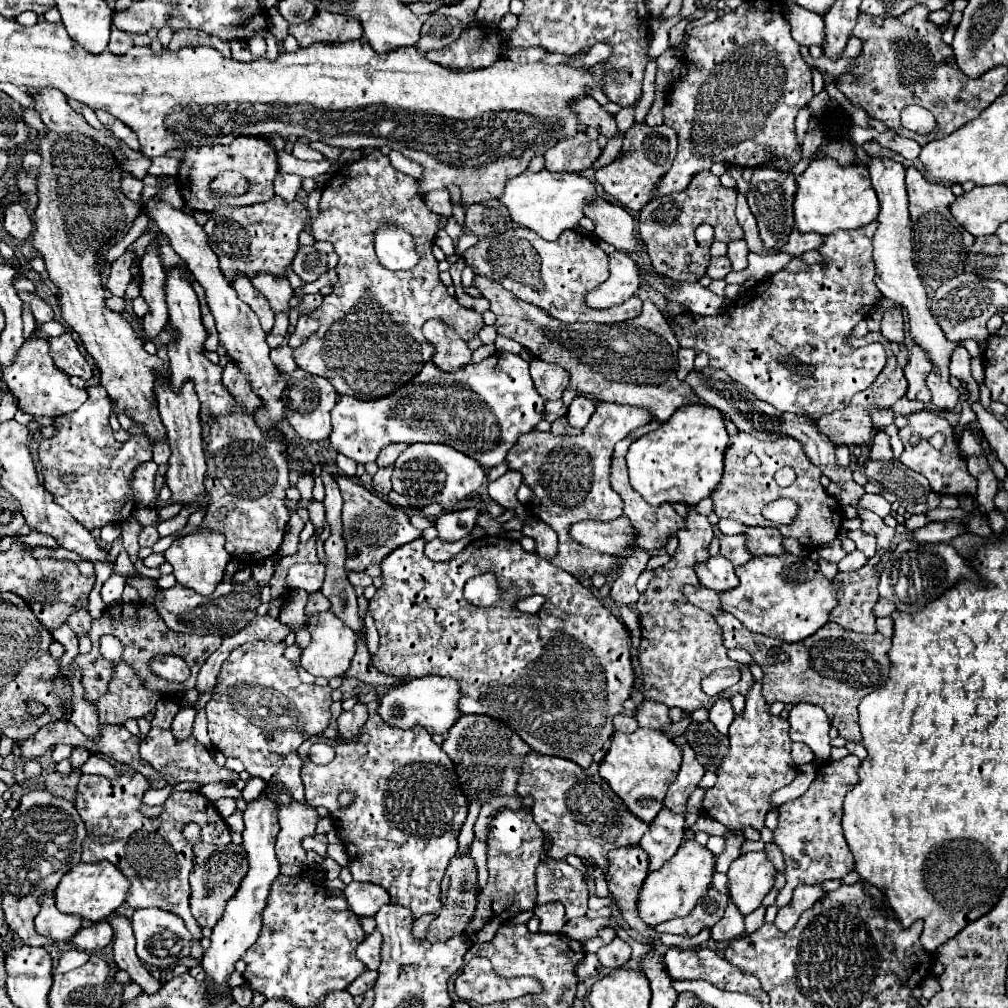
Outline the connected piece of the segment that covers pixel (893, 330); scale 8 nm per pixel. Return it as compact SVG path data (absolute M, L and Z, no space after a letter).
M899 309L887 311L883 315L883 323L881 323L881 333L887 341L895 341L899 345L903 345L905 341L905 331L903 331L903 315Z

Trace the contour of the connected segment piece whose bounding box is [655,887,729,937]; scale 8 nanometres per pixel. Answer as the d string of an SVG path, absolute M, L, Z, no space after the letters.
M709 887L705 897L699 899L697 907L683 919L671 919L655 927L657 933L675 933L675 935L697 935L701 929L713 927L721 917L729 903L729 895L719 893L717 889Z

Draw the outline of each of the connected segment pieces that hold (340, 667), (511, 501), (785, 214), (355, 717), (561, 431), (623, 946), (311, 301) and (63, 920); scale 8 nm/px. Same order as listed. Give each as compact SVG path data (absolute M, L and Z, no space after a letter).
M331 611L311 615L307 627L311 631L311 643L303 651L301 667L305 667L313 677L325 677L325 679L341 677L349 669L349 663L355 655L355 639L357 639L355 631L345 627L345 623L341 623L341 619L337 619Z
M507 471L503 477L489 483L489 495L505 509L513 509L517 501L517 489L521 485L521 475L517 471Z
M763 165L755 167L747 201L749 201L749 207L755 215L755 219L757 219L759 233L761 233L765 247L781 249L789 231L795 229L795 223L793 223L793 195L795 195L795 191L797 191L797 183L791 173L785 175L783 171L773 171Z
M357 703L351 711L343 711L337 719L337 731L341 739L357 739L367 721L367 709L363 703Z
M563 415L563 417L559 417L559 419L555 419L555 421L551 423L551 433L553 433L553 435L577 435L577 433L581 433L581 431L569 427L567 417Z
M615 937L609 945L597 951L597 959L605 969L619 969L629 961L629 957L631 957L631 947L619 937Z
M320 293L309 294L304 296L299 303L298 307L292 308L289 312L289 323L293 326L296 325L299 315L309 315L313 309L317 309L323 301L323 296Z
M51 895L43 897L41 901L41 911L35 917L35 929L39 935L49 937L51 941L59 943L59 941L67 941L71 939L79 927L81 927L81 919L73 917L73 915L65 915L55 907L55 899Z

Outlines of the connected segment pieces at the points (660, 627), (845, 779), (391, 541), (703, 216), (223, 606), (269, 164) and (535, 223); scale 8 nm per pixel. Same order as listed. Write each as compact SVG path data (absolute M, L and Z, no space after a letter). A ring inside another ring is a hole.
M687 507L689 515L685 517L683 531L677 531L679 547L677 553L671 557L671 561L659 569L653 569L653 579L637 601L637 613L641 621L641 651L639 661L643 667L645 677L645 699L653 699L657 703L665 703L667 707L679 707L685 713L693 713L697 709L709 709L717 697L731 699L735 693L747 695L749 687L753 685L751 671L741 673L741 681L725 691L721 691L715 697L709 697L701 689L701 681L711 675L715 669L721 667L741 667L737 661L729 659L727 647L721 643L721 627L715 623L713 617L707 615L707 611L701 611L699 607L691 605L681 595L681 585L699 585L699 579L695 575L695 563L709 559L709 543L713 539L713 527L707 519L707 515L697 513L695 507Z
M847 755L839 761L827 761L819 767L811 787L797 799L787 801L779 807L779 825L775 829L775 843L781 847L785 857L785 887L779 891L775 905L783 907L791 901L793 889L801 883L817 885L827 879L841 879L853 871L853 857L843 837L843 797L857 783L859 757Z
M337 477L337 485L343 493L343 537L347 543L347 571L365 571L371 563L379 563L393 549L421 537L421 531L409 523L409 517L373 495L367 487L349 477Z
M711 171L697 173L689 187L681 193L665 195L661 199L649 201L639 215L639 235L649 251L651 263L657 273L671 277L675 281L699 281L709 265L709 245L695 241L695 229L701 223L709 223L715 229L715 241L731 243L737 239L743 239L745 233L741 231L741 225L735 217L735 201L737 201L737 189L727 189L721 185L719 177L715 177ZM679 269L679 273L669 273Z
M223 579L213 595L197 595L193 589L175 585L171 589L161 591L157 595L155 607L161 619L167 623L169 629L179 633L195 633L195 635L221 635L231 637L237 631L241 631L253 617L257 617L257 607L261 605L261 587L255 579L249 579L245 583L235 583L231 579Z
M237 137L231 145L203 145L191 147L181 161L181 169L177 173L177 187L187 203L187 207L209 213L221 202L221 197L215 197L210 191L210 183L221 171L237 171L249 179L249 191L241 197L223 197L227 205L255 205L271 199L273 193L273 177L277 173L277 155L265 137Z
M547 169L539 173L525 171L505 185L499 201L509 209L511 219L523 227L533 229L539 237L555 241L565 229L575 229L585 217L587 203L597 199L595 183L577 173L551 173Z

